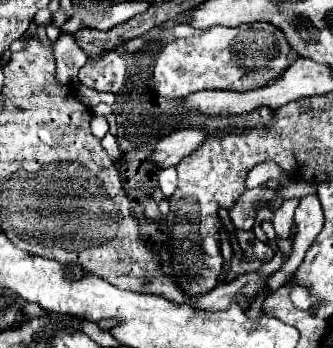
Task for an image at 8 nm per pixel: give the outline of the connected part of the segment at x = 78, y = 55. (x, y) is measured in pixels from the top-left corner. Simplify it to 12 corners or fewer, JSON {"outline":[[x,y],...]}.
{"outline":[[74,34],[54,42],[58,82],[76,86],[86,54]]}

